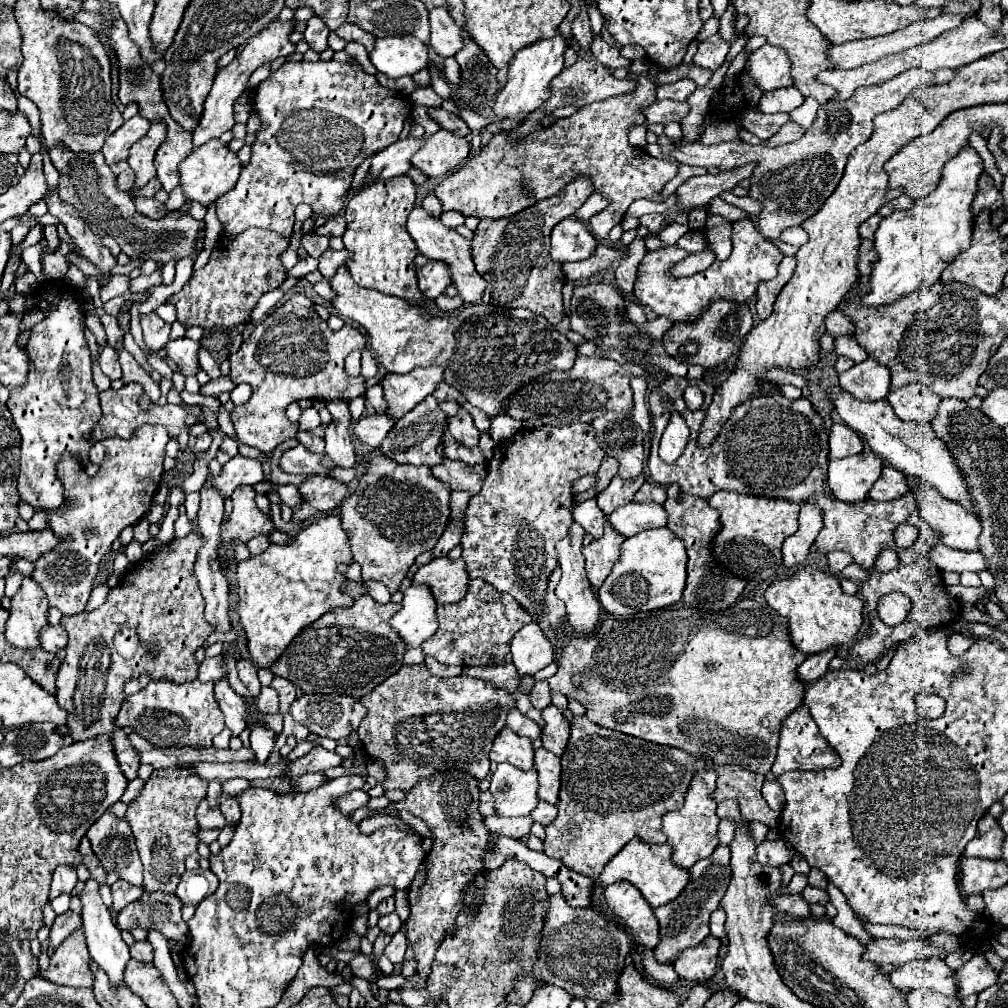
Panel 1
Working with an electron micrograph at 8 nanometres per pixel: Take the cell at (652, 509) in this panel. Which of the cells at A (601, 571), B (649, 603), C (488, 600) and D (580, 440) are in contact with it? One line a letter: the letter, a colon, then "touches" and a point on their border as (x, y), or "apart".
A: touches (615, 529)
B: touches (646, 530)
C: apart
D: apart

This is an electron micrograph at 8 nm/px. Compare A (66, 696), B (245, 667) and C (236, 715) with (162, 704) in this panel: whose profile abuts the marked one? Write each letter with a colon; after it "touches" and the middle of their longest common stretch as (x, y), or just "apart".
A: touches (173, 680)
B: apart
C: touches (218, 705)

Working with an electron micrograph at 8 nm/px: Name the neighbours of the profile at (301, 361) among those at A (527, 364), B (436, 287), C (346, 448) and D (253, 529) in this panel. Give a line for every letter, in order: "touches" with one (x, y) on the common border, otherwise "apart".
A: touches (361, 329)
B: apart
C: touches (337, 399)
D: apart

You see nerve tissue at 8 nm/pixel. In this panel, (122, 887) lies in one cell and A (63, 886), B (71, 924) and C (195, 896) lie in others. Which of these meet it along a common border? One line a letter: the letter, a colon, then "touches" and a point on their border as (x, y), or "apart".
A: apart
B: apart
C: apart

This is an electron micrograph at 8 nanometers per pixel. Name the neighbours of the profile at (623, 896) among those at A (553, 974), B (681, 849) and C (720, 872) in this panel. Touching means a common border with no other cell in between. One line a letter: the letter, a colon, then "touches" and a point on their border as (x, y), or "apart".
A: touches (627, 929)
B: apart
C: touches (659, 928)

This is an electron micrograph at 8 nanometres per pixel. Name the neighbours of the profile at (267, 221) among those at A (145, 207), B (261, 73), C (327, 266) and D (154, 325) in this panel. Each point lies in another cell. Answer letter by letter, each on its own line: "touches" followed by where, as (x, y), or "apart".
A: apart
B: touches (260, 83)
C: apart
D: apart

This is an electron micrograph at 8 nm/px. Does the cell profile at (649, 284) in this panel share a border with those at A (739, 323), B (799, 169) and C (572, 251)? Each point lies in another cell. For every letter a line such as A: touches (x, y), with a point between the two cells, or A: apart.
A: touches (708, 307)
B: touches (760, 233)
C: apart

